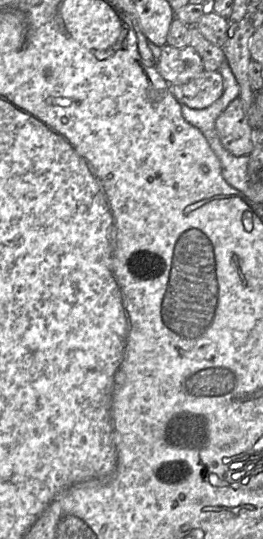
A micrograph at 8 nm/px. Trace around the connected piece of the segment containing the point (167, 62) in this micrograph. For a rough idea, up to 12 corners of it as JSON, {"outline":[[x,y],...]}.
{"outline":[[161,47],[156,69],[169,84],[203,73],[193,47]]}

